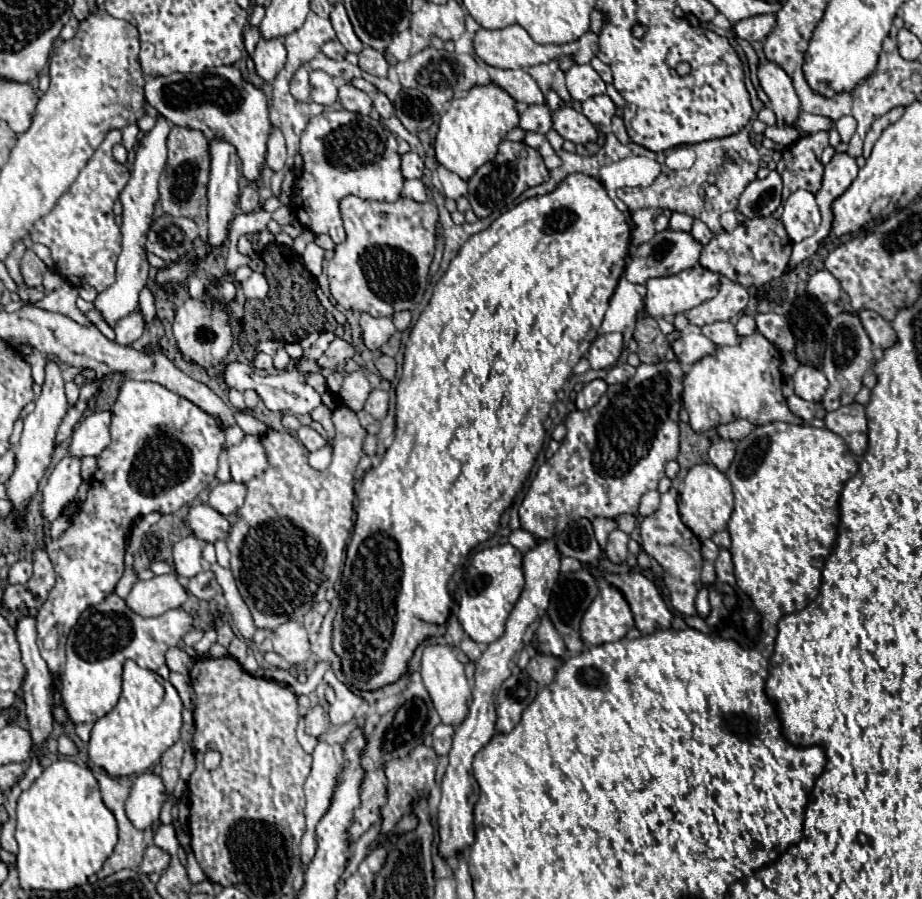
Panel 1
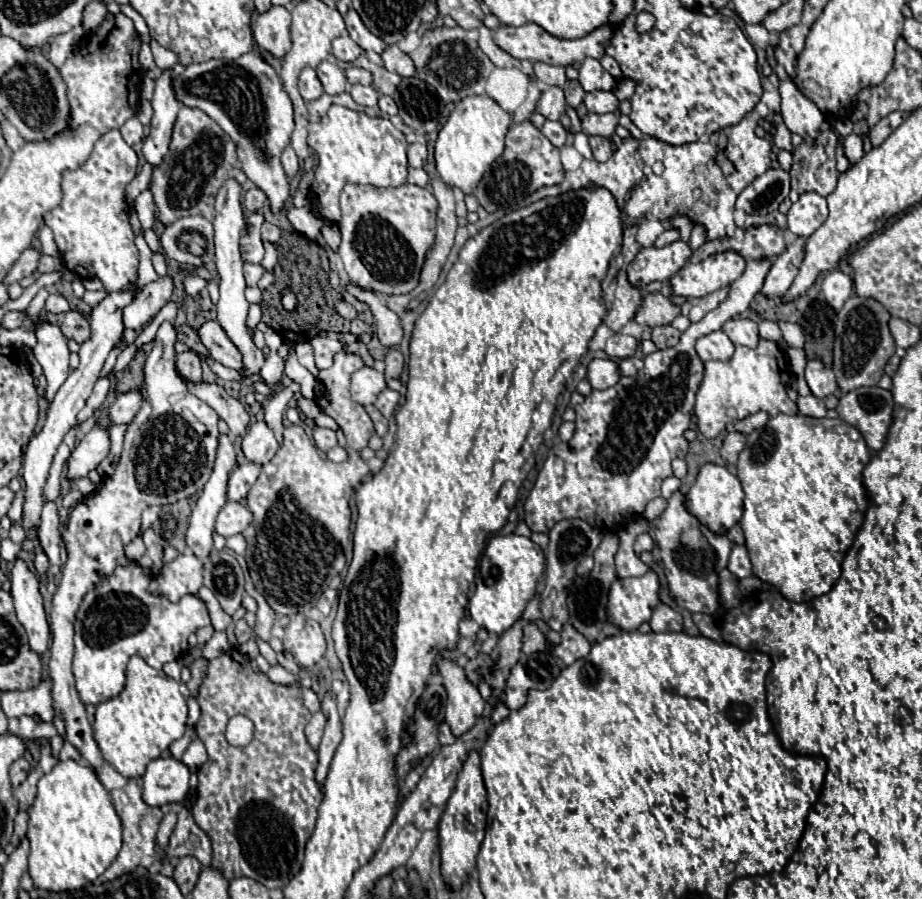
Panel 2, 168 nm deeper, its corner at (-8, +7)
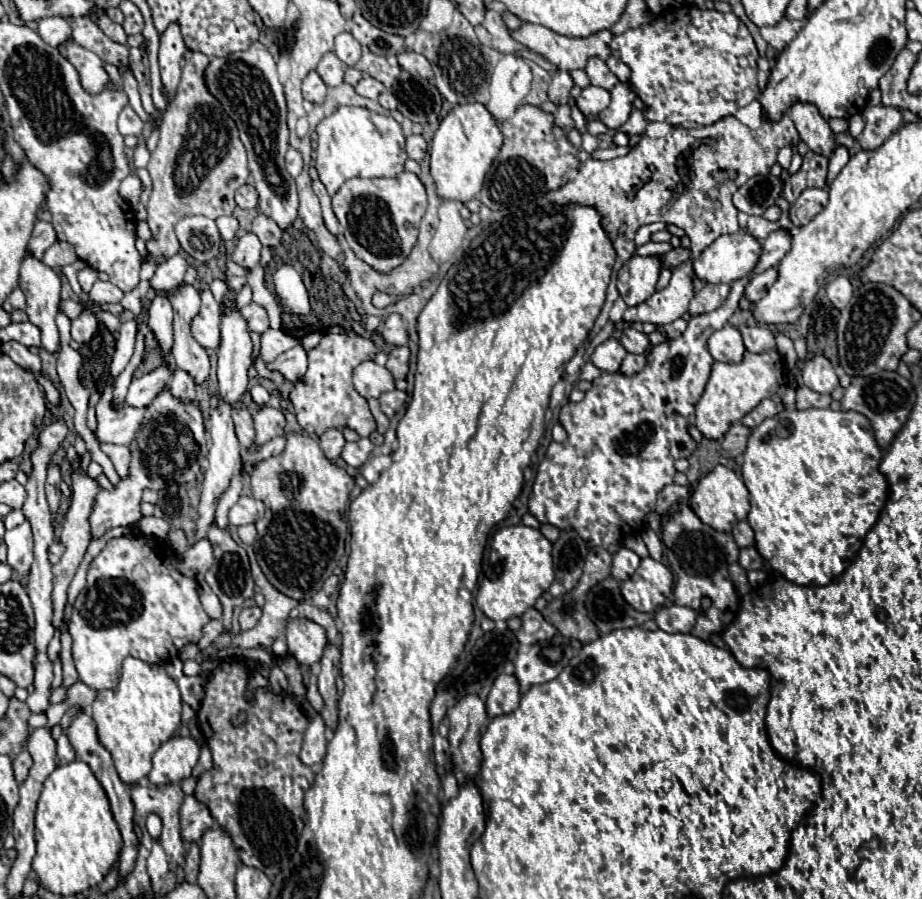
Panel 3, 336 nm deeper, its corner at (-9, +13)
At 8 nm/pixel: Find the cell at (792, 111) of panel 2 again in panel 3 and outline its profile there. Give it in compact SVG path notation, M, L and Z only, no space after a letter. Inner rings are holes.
M795 102L789 108L789 116L799 132L799 136L807 142L807 146L811 150L815 150L817 154L825 154L831 156L835 150L835 136L827 124L827 120L819 114L815 104L807 104L807 102Z

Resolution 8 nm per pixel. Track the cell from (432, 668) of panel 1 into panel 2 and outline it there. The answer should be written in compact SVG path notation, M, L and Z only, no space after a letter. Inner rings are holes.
M440 660L438 670L444 678L444 686L448 692L446 724L450 726L454 736L462 736L484 714L486 702L480 696L478 688L466 680L466 674L460 664L452 660Z

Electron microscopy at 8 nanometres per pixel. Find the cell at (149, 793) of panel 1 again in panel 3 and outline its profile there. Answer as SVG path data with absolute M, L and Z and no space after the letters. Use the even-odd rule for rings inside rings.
M173 736L153 754L153 768L147 778L153 786L181 784L185 778L191 776L197 758L199 746L193 738Z

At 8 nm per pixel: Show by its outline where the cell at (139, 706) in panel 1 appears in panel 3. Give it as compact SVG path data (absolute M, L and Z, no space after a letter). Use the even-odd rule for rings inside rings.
M127 658L123 662L123 674L121 674L117 688L97 692L97 698L91 706L93 720L97 724L97 736L99 736L99 742L107 748L107 752L113 756L117 774L121 776L125 784L137 784L141 778L149 774L151 754L181 728L181 706L183 704L181 704L177 682L165 672L165 668L159 664L143 662L139 658Z

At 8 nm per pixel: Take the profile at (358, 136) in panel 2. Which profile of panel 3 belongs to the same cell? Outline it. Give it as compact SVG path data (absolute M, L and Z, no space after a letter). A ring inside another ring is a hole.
M339 106L335 114L317 124L315 132L315 168L329 196L333 196L347 178L391 178L403 172L403 164L407 160L405 134L395 118L387 114L375 114L357 106Z

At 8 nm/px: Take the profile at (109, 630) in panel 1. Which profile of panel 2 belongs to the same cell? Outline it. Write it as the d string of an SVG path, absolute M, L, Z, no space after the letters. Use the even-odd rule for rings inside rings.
M128 562L126 566L114 568L98 588L92 588L84 598L82 604L76 612L76 622L74 622L74 662L72 662L72 672L76 678L76 690L78 696L84 704L100 704L104 700L110 700L118 696L124 688L124 672L126 664L134 654L142 654L142 658L156 670L160 670L166 662L178 660L188 652L188 636L196 632L202 626L210 624L208 610L204 602L196 596L182 596L180 602L170 602L166 596L160 594L150 594L148 592L150 576L136 564Z

